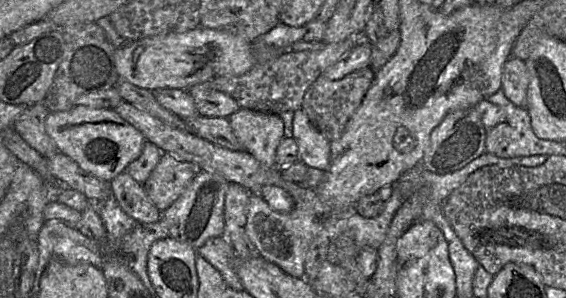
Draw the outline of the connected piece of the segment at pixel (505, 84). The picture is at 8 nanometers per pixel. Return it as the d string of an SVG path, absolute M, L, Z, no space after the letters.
M510 57L503 65L501 88L516 106L526 108L529 73L524 60Z

